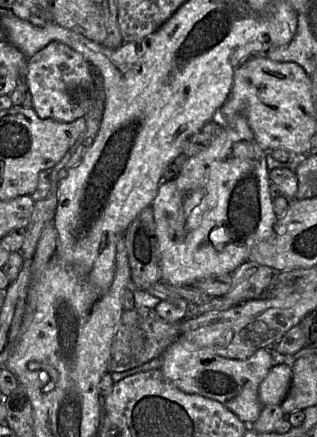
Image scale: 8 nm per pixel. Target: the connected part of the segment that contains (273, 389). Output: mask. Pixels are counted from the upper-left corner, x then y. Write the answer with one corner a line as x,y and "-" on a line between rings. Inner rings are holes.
274,366
259,386
259,400
262,406
281,405
288,394
291,380
290,366

